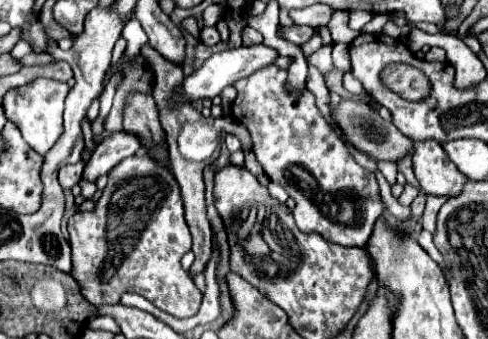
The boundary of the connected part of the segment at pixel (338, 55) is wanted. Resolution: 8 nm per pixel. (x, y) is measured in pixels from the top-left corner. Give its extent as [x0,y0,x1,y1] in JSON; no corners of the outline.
[333,43,349,71]

